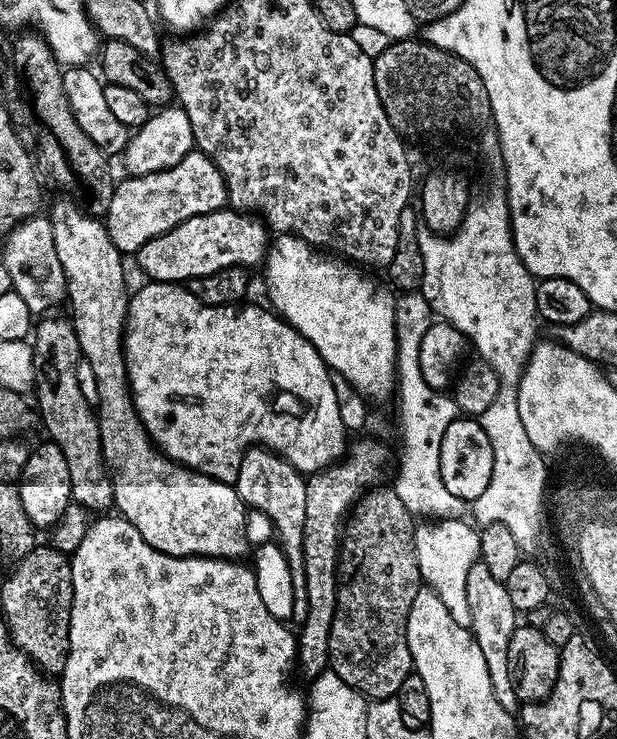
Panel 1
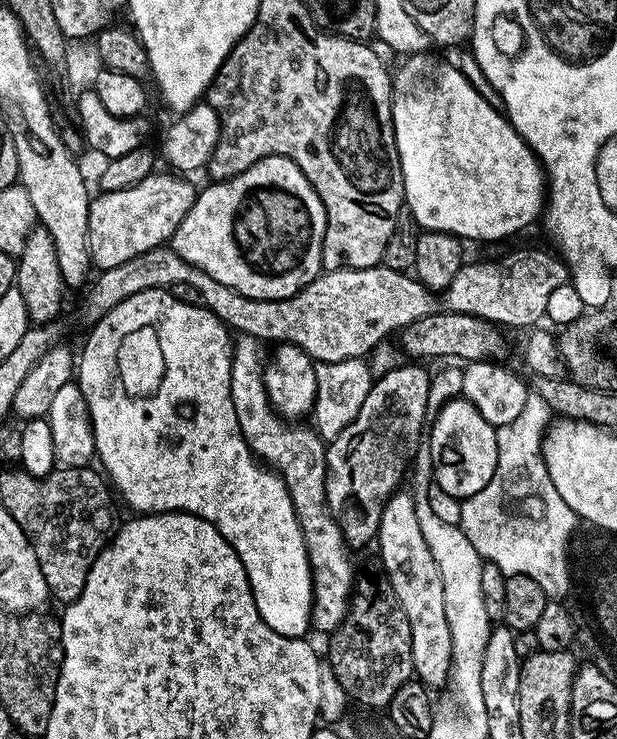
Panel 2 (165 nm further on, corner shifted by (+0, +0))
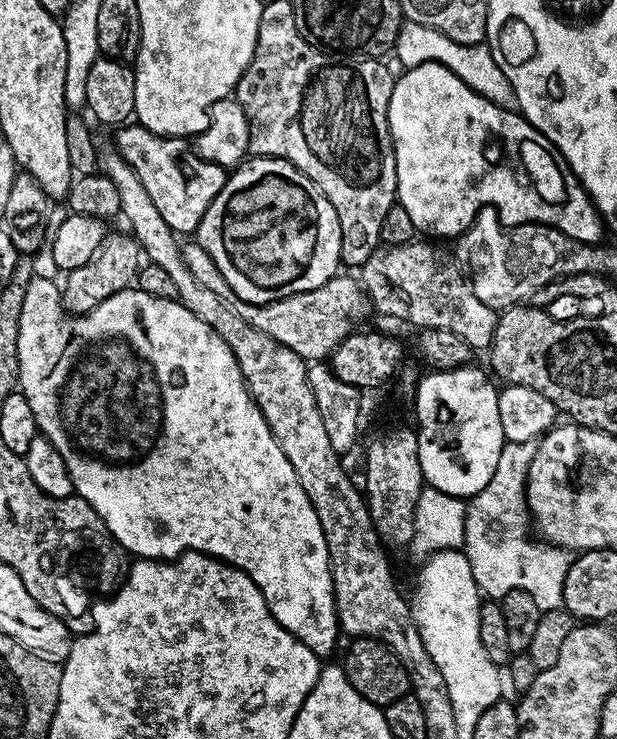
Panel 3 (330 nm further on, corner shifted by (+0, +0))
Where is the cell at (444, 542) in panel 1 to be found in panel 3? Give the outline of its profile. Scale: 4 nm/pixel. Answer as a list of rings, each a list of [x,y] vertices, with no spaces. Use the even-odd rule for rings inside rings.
[[[442,548],[433,552],[431,556],[423,561],[420,568],[420,577],[416,580],[416,593],[410,596],[410,611],[412,620],[416,624],[418,634],[430,650],[430,658],[439,668],[447,669],[448,664],[456,664],[456,680],[464,684],[468,692],[484,692],[484,708],[494,706],[496,700],[501,699],[500,680],[502,684],[502,672],[494,662],[487,657],[482,648],[479,637],[479,608],[482,603],[480,587],[474,582],[474,574],[470,570],[470,562],[465,558],[463,551],[454,548]]]

